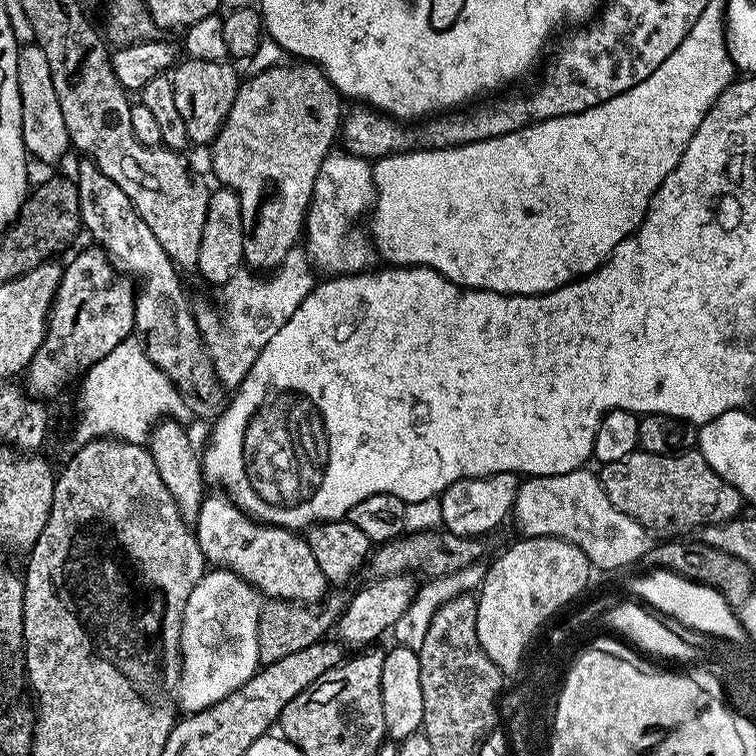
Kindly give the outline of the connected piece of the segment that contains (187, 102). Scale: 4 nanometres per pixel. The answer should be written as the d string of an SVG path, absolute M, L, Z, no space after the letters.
M184 58L171 69L170 75L172 85L174 86L174 102L178 106L178 114L182 114L182 123L186 126L186 134L193 145L211 145L220 132L221 126L224 125L226 114L230 112L230 106L234 102L236 91L240 89L242 83L241 77L236 77L236 72L231 66L233 67L231 63L222 60L206 62L205 60Z

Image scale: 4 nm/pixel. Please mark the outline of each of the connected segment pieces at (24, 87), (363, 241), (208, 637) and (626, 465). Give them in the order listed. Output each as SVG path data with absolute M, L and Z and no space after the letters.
M35 42L25 44L16 54L16 95L22 102L22 138L29 157L44 164L56 164L67 152L70 141L66 130L66 118L62 118L62 106L58 106L58 94L54 91L54 78L46 53Z
M347 150L329 152L318 170L302 233L303 239L308 239L306 255L317 273L324 272L320 274L331 278L373 267L372 259L375 261L378 253L370 243L369 233L360 229L360 219L363 216L365 219L373 200L372 164L365 157L353 156Z
M223 570L205 571L204 577L190 590L182 614L182 634L180 635L180 652L183 664L180 677L174 687L175 703L184 714L206 710L214 702L222 702L238 686L242 686L261 667L258 654L258 618L262 607L262 597L251 584L238 578L232 572Z
M637 450L618 458L618 462L603 465L598 477L614 507L656 534L695 533L708 524L735 520L742 512L740 491L714 471L699 450L671 456Z

